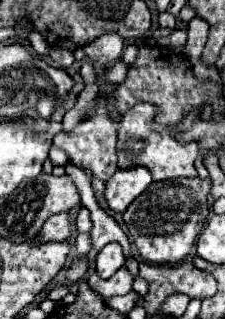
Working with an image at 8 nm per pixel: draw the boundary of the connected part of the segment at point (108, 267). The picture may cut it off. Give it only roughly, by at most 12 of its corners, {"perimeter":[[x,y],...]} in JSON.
{"perimeter":[[108,243],[96,257],[96,273],[110,279],[124,265],[118,243]]}

